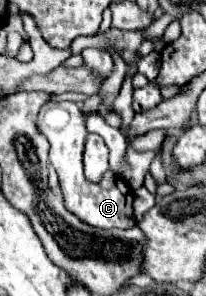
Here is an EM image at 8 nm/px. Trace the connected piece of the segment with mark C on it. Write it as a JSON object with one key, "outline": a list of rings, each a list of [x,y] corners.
{"outline":[[[50,101],[42,107],[38,115],[38,127],[50,141],[50,163],[54,165],[58,179],[60,179],[60,189],[64,195],[64,207],[74,213],[80,221],[86,225],[92,225],[96,229],[130,229],[134,227],[136,219],[132,213],[132,199],[134,193],[128,187],[128,183],[118,177],[116,173],[106,173],[104,181],[98,185],[86,181],[84,177],[84,167],[82,167],[82,151],[84,151],[84,141],[86,141],[86,127],[84,127],[84,117],[78,109],[76,103],[72,101]]]}

